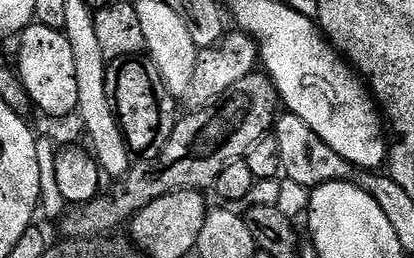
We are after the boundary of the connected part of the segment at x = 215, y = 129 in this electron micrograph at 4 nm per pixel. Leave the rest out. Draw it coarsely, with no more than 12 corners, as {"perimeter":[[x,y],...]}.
{"perimeter":[[266,73],[176,122],[158,159],[132,162],[111,203],[61,219],[67,241],[120,230],[174,191],[214,188],[275,126]]}

